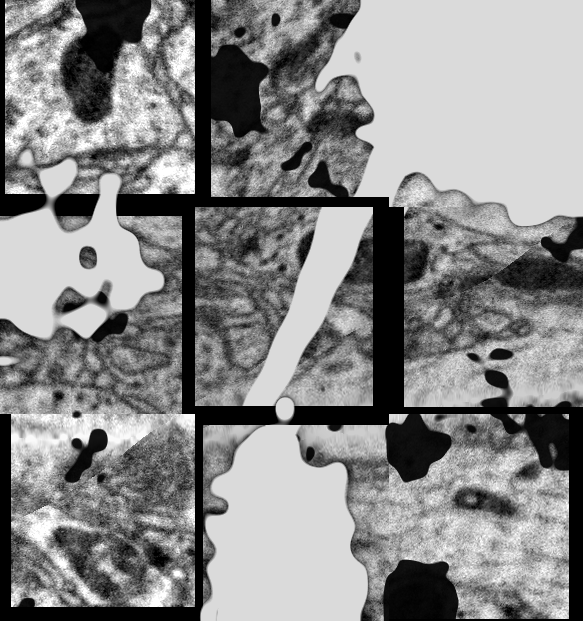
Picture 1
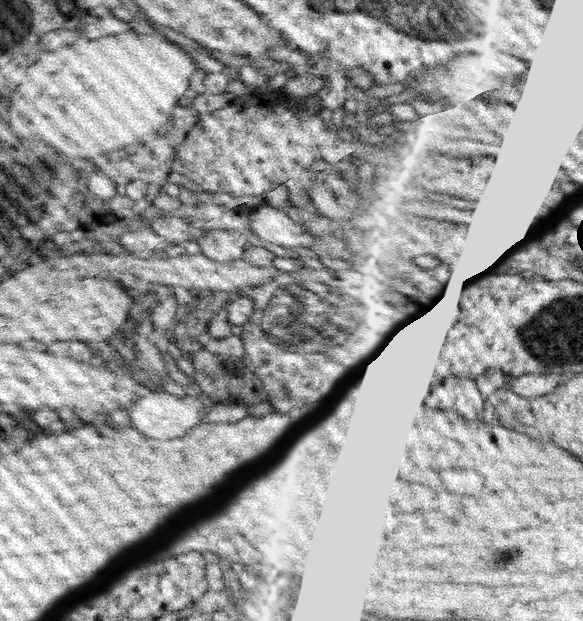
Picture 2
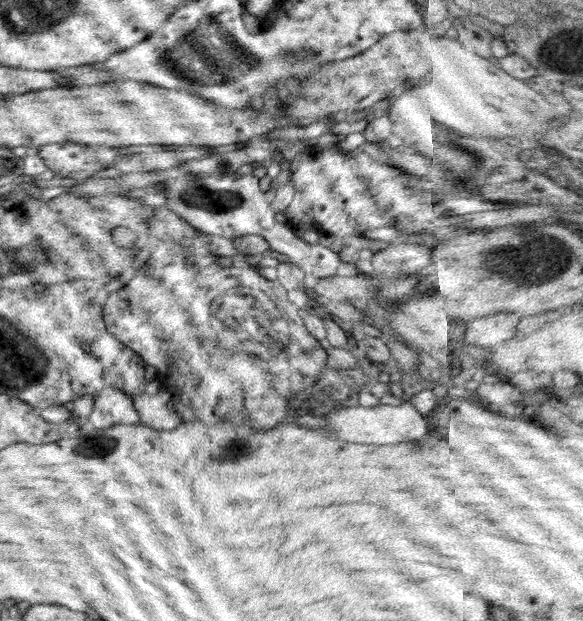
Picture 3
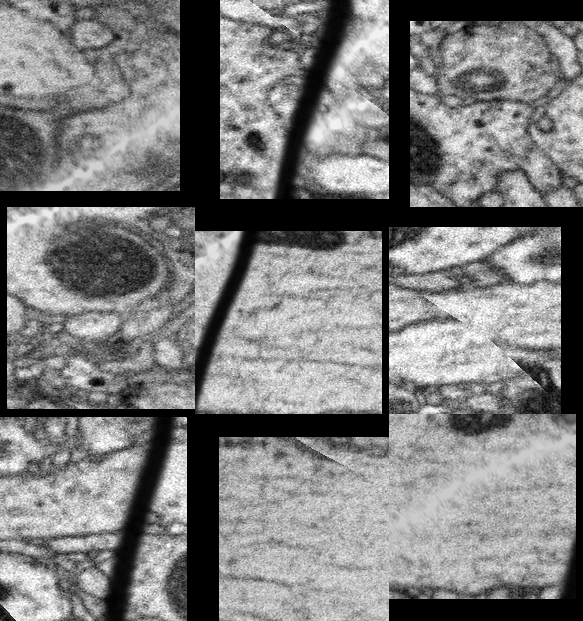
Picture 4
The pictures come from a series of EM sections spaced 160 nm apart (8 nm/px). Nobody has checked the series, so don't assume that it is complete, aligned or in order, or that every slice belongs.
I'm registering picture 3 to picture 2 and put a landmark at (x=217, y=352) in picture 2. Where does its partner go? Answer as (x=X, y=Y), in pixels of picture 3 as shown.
(x=352, y=369)

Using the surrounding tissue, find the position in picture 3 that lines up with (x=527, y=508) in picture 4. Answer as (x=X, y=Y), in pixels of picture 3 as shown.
(x=109, y=542)

